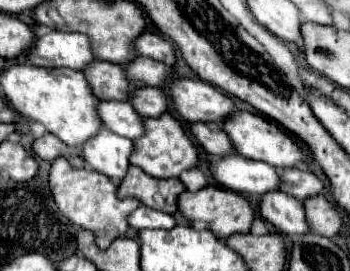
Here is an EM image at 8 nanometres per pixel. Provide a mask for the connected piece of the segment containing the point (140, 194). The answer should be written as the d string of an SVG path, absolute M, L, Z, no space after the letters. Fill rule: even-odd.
M131 166L119 184L117 192L119 198L139 198L141 204L161 210L165 214L175 214L177 212L177 198L185 190L183 182L179 178L153 178L145 174L141 168Z

